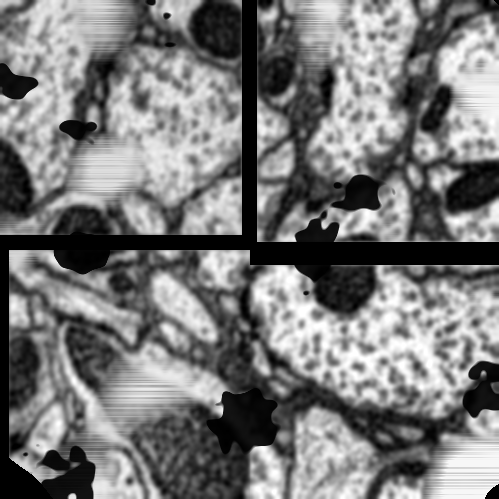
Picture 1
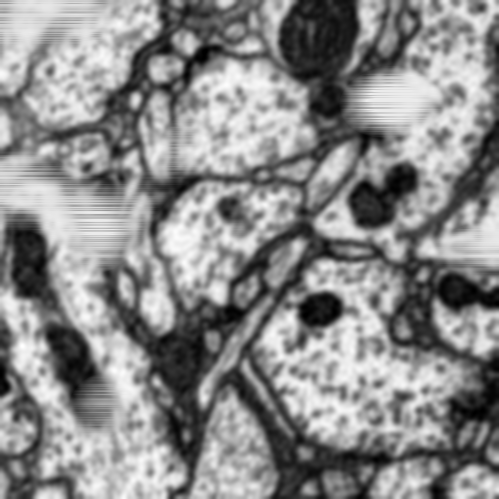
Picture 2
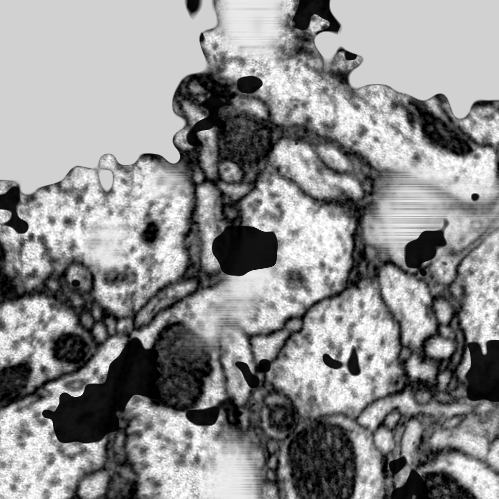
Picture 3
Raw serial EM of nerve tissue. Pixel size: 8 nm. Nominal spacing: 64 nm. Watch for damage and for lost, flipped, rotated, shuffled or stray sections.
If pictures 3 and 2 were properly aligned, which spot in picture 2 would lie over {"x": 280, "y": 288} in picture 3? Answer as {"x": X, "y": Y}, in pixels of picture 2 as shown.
{"x": 247, "y": 206}

